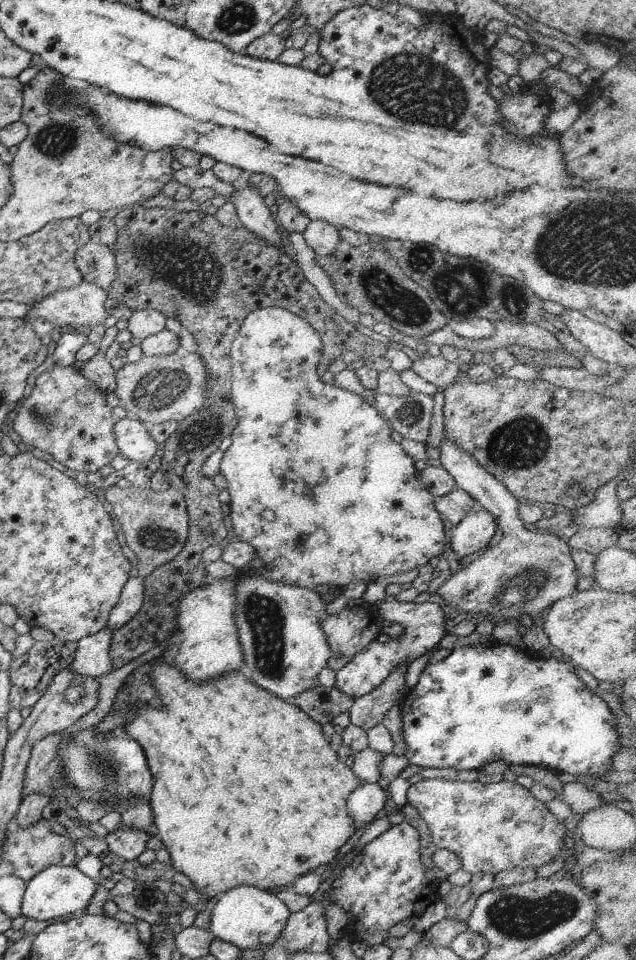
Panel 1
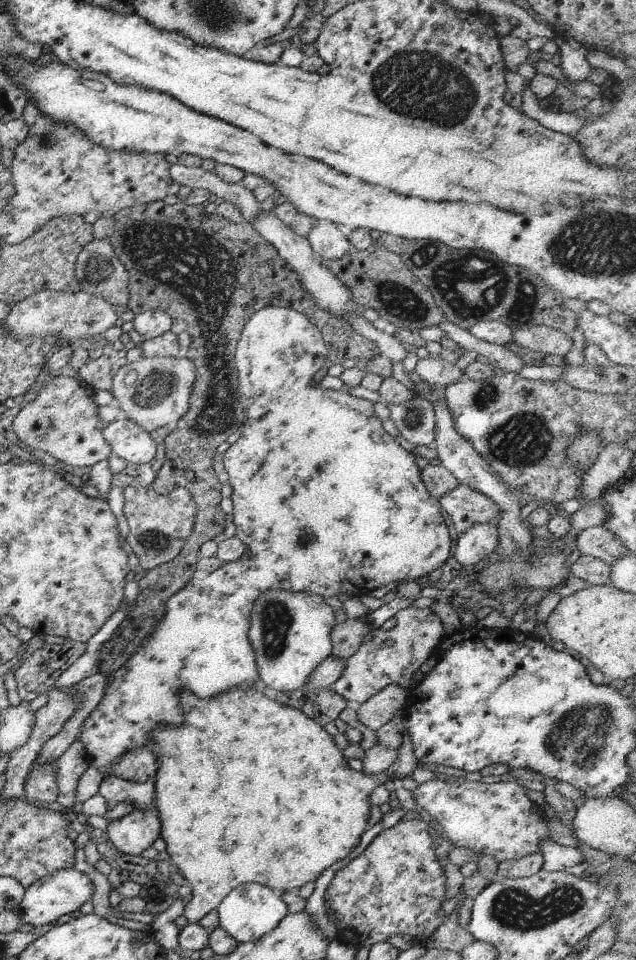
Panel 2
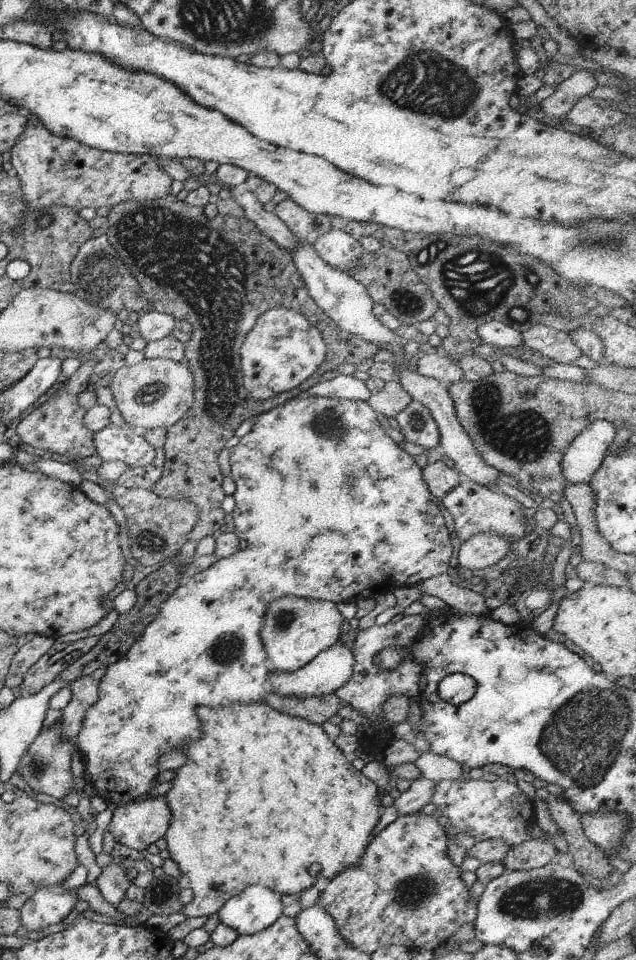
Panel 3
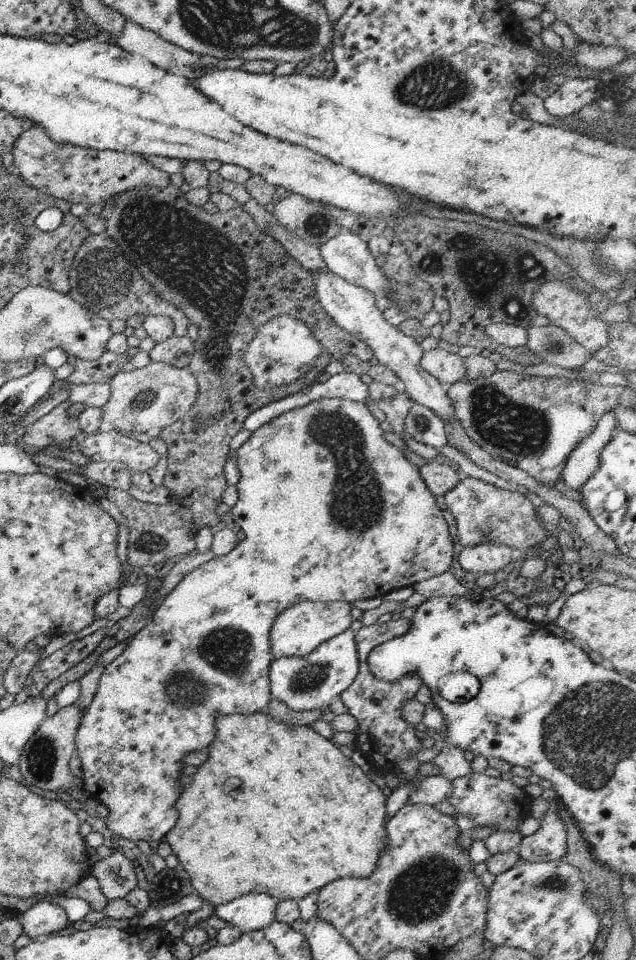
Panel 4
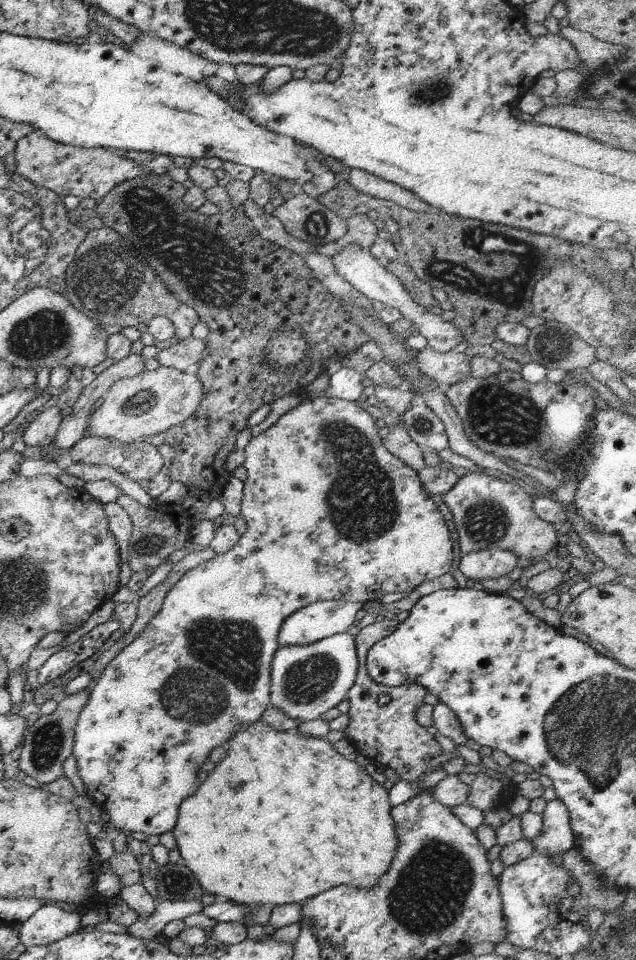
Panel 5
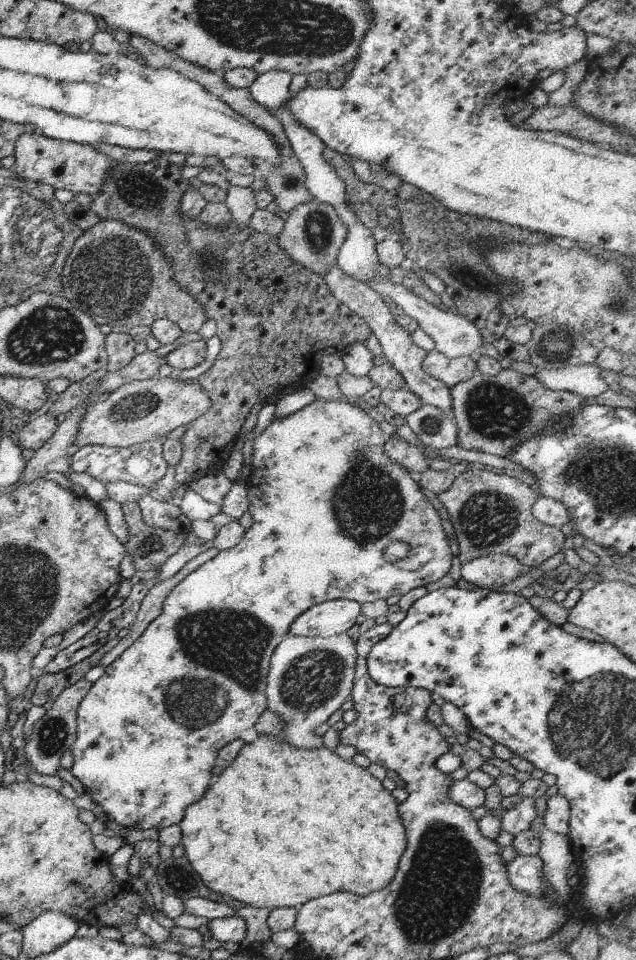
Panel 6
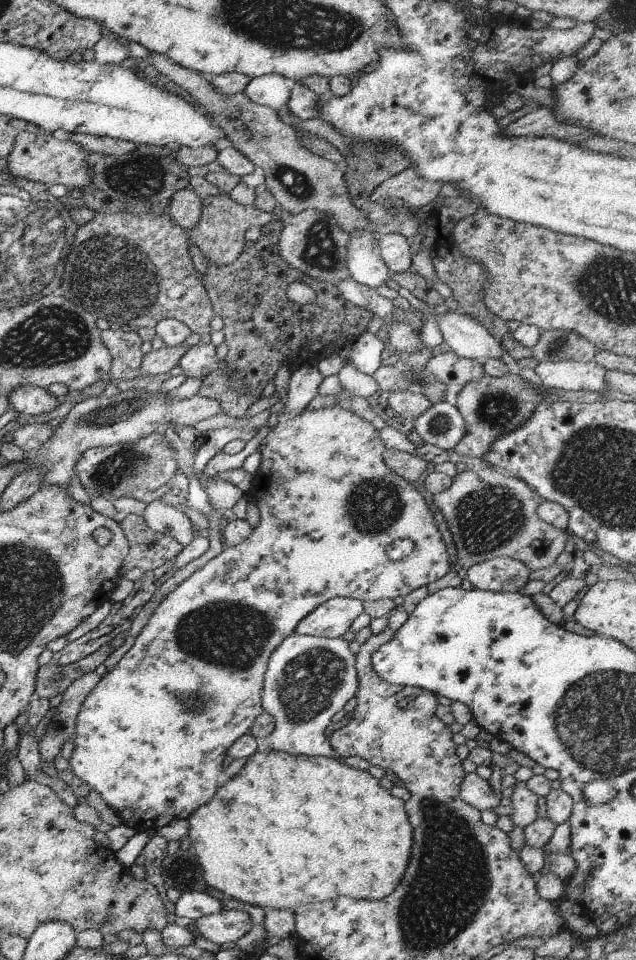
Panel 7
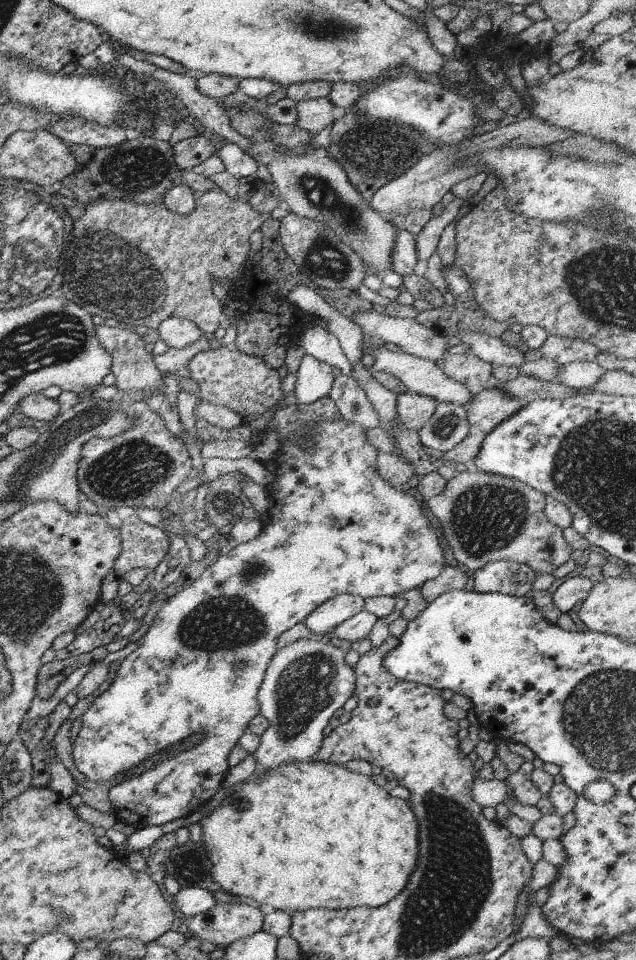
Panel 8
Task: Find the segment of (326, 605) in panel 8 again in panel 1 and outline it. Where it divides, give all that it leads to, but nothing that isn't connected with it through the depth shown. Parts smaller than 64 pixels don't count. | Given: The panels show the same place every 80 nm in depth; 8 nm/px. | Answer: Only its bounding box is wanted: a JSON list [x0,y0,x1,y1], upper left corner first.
[232,570,330,701]

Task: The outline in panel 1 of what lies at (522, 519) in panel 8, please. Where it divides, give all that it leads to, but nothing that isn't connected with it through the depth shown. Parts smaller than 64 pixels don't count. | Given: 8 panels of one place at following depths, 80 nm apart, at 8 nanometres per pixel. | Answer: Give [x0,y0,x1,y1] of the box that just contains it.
[433,488,478,527]

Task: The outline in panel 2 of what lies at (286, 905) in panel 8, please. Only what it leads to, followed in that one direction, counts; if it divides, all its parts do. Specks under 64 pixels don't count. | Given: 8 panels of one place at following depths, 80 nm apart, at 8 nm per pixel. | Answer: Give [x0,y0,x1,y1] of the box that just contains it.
[149,687,383,923]

